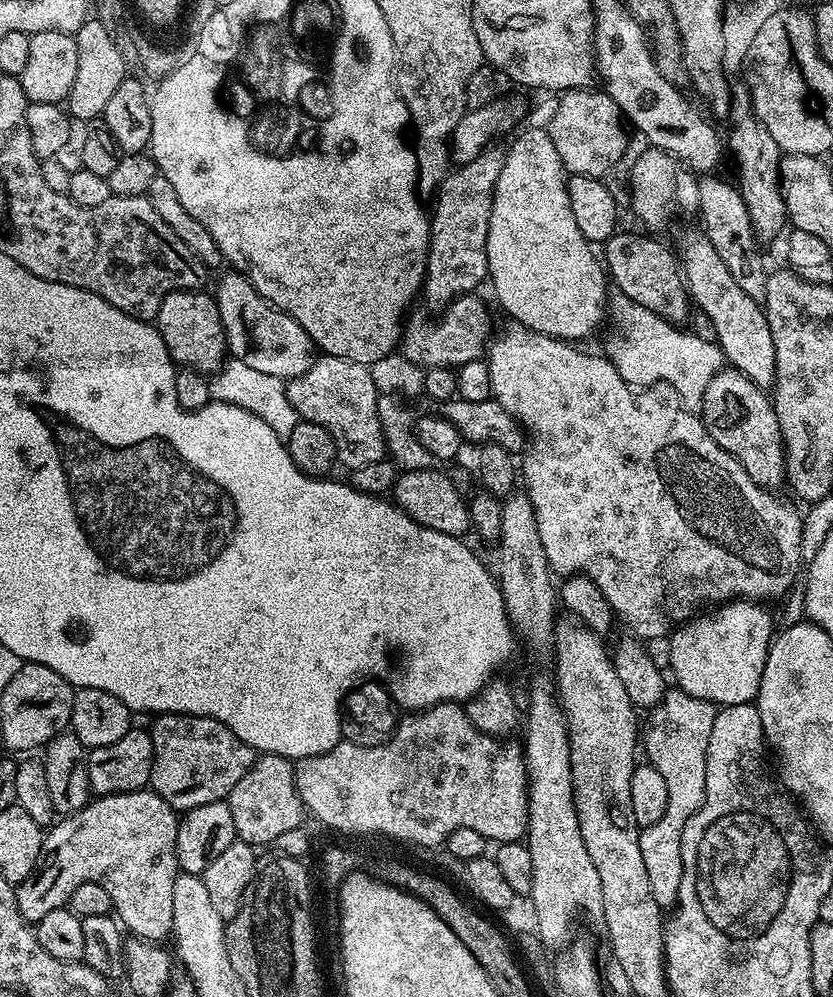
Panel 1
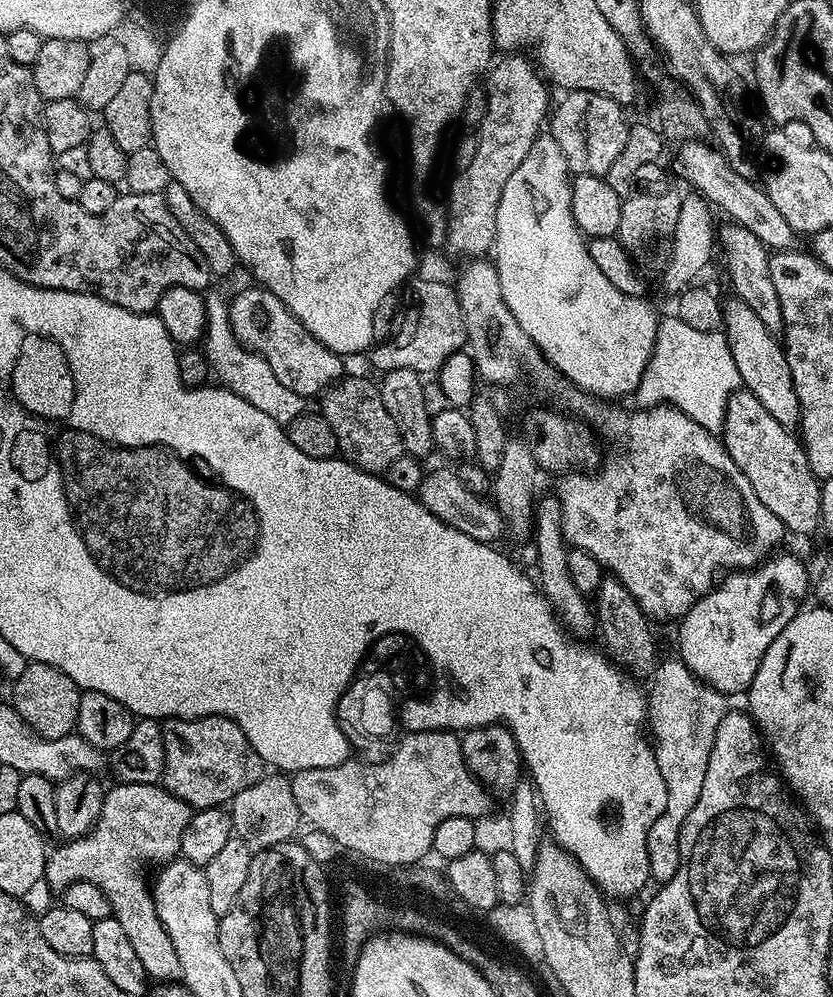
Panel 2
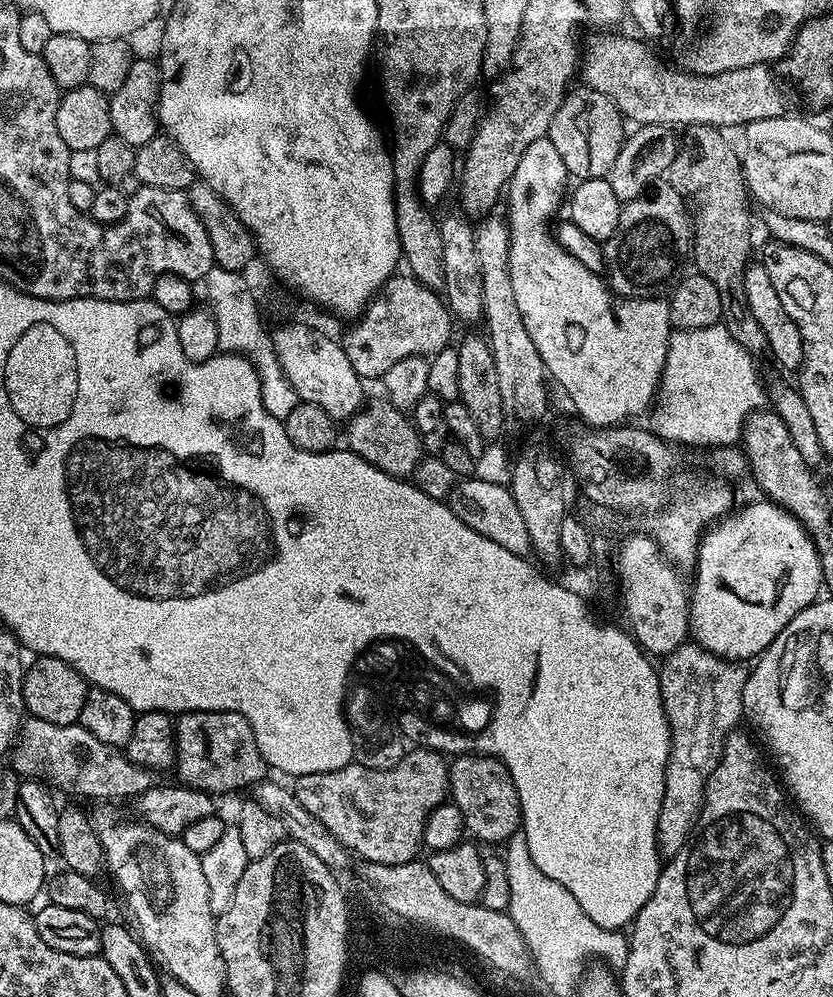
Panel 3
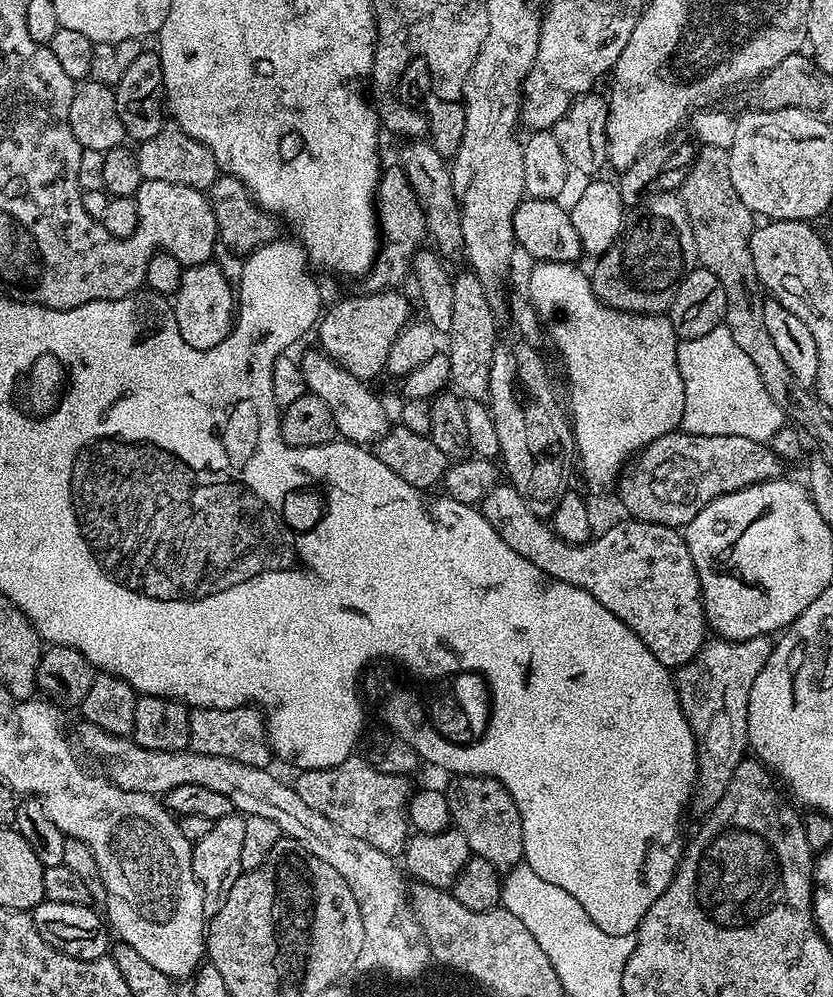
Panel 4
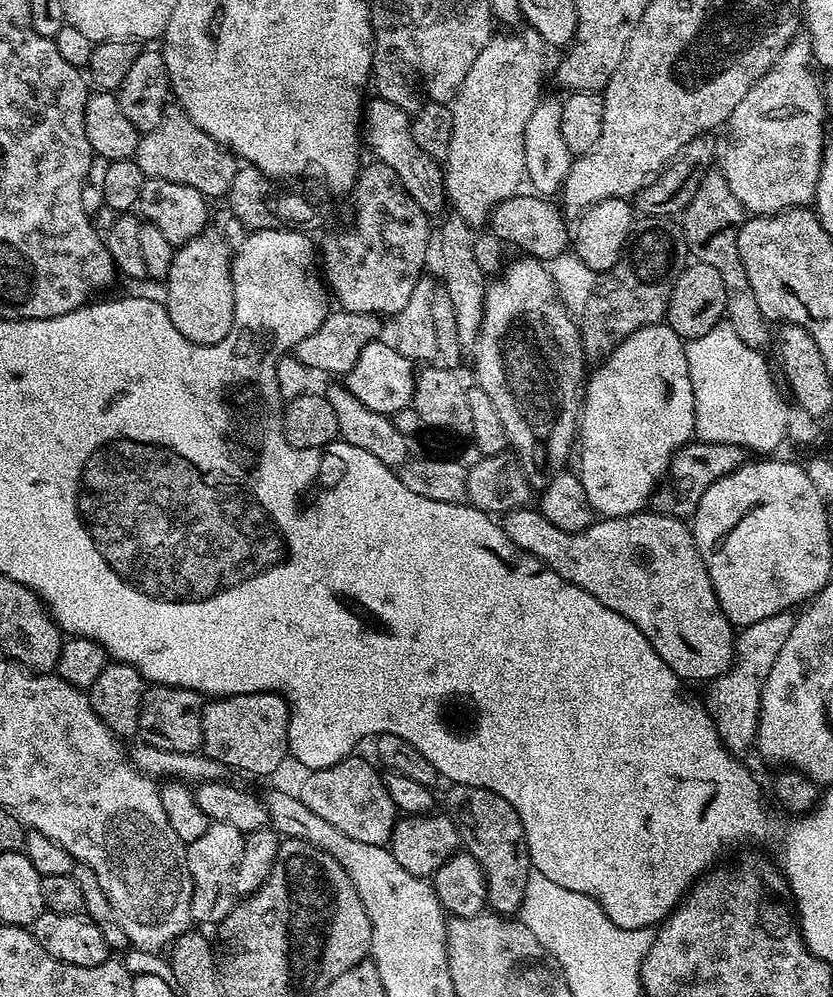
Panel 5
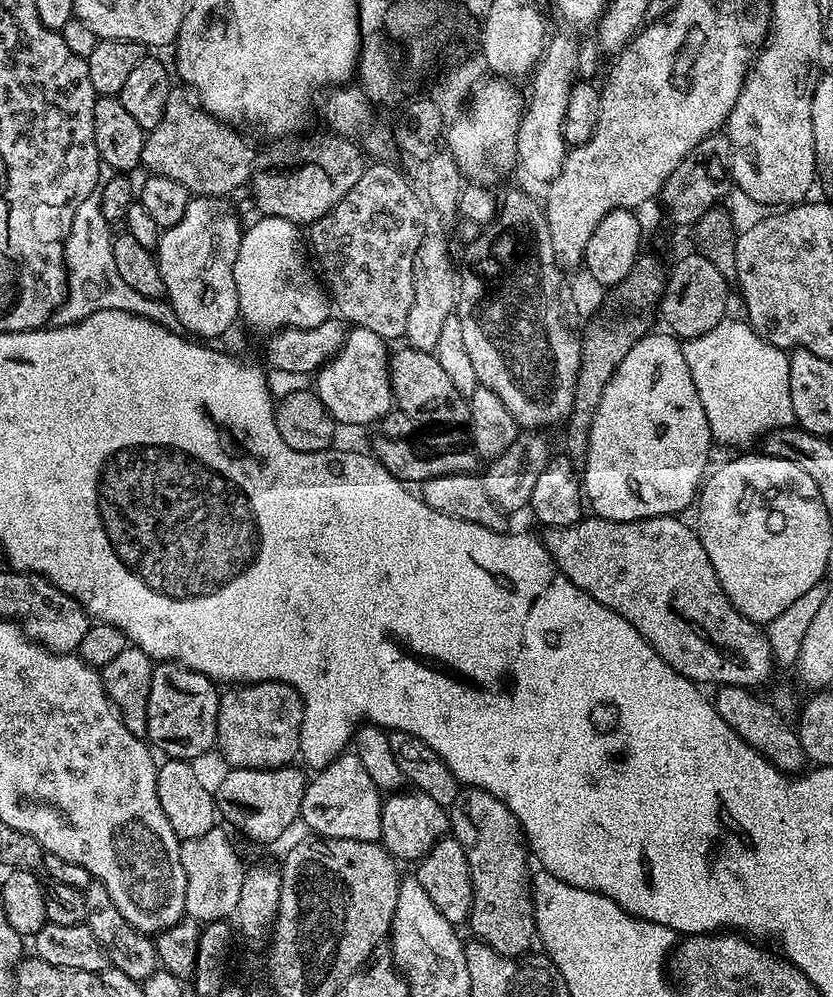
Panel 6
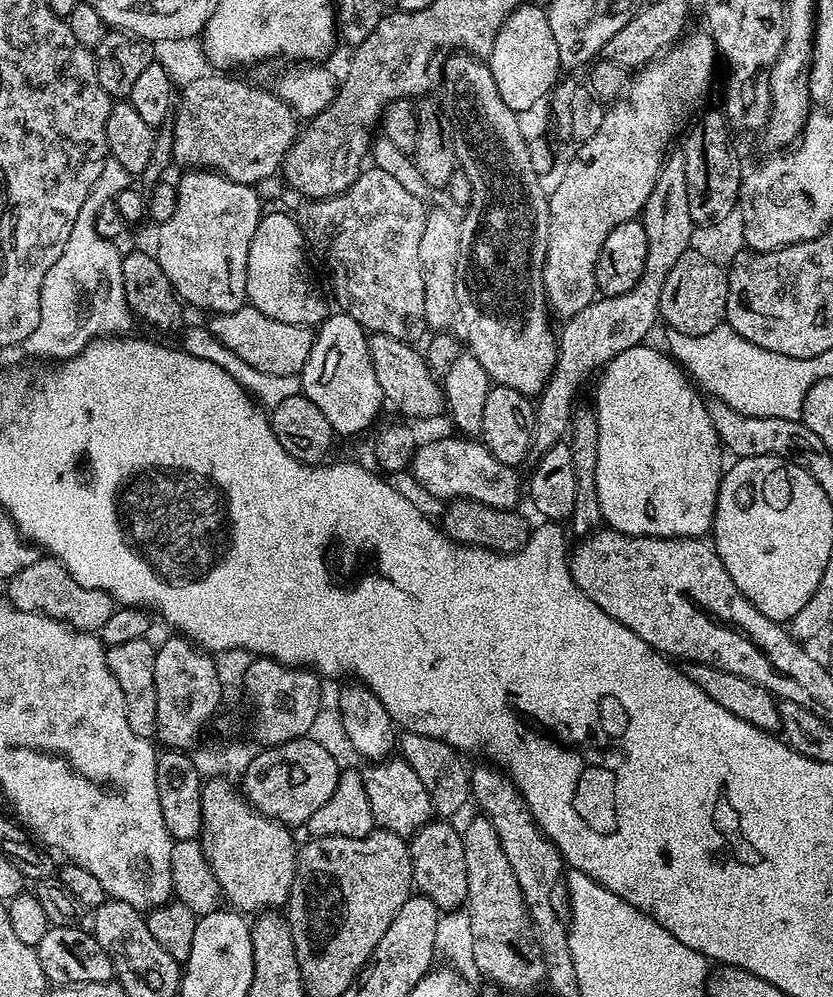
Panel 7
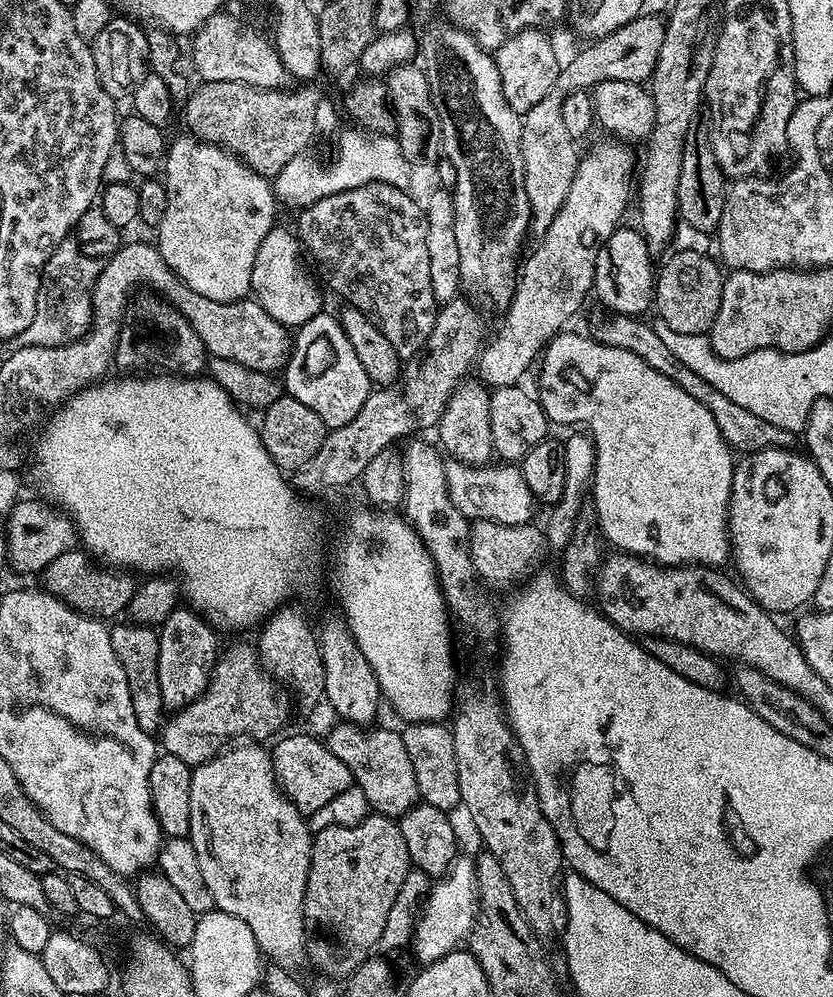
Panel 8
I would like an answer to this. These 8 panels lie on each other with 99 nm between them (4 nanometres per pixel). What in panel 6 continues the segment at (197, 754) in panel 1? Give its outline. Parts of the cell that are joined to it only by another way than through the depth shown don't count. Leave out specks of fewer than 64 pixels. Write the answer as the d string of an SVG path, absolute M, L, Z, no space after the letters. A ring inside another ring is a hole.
M267 680L261 684L241 684L232 686L221 695L218 706L218 726L216 727L216 748L224 755L225 765L234 768L283 768L300 756L300 735L304 703L288 684L277 680Z

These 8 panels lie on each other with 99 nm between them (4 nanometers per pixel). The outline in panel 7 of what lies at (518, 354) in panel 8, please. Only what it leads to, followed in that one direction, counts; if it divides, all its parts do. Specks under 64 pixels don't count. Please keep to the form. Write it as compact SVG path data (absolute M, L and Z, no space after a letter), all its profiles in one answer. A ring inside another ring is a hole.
M707 31L690 32L676 40L663 56L651 60L627 81L623 93L605 107L602 126L598 126L594 138L586 138L577 147L580 149L565 166L556 189L553 192L551 189L548 196L548 245L540 282L544 286L544 298L551 315L560 316L561 321L578 314L578 310L590 306L590 302L597 299L596 263L602 242L606 242L614 226L637 219L643 213L646 198L650 198L650 190L654 190L654 182L658 182L660 168L670 148L668 143L675 138L680 123L691 112L699 113L705 107L704 99L712 88L712 71L716 64L718 68L717 44Z

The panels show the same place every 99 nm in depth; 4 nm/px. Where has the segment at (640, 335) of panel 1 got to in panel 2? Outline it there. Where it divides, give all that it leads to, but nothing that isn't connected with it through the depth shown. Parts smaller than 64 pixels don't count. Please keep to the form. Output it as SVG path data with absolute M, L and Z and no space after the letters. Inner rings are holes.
M668 314L658 326L652 357L638 382L634 400L640 408L669 404L694 418L707 432L716 434L724 427L728 399L741 388L738 366L734 364L734 354L730 354L728 337L723 331L694 330L676 315Z

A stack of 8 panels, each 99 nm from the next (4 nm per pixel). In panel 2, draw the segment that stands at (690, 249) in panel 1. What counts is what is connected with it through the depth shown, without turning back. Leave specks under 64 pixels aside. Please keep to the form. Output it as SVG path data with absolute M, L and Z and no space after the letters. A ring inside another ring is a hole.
M735 298L729 299L729 304L723 305L724 322L722 331L728 337L730 354L734 354L734 364L738 366L740 383L775 420L789 430L799 429L800 407L798 394L794 394L794 378L790 378L790 362L786 362L783 343L777 333L766 330L764 323L758 319L758 314L746 306L746 302Z

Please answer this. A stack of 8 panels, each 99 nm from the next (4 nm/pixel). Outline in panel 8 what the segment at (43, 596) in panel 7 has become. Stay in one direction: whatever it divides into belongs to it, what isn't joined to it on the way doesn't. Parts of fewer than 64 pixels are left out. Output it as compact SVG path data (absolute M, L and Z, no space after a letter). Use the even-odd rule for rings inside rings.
M73 550L54 558L54 562L50 562L50 566L44 568L42 579L43 591L57 596L76 612L83 612L85 616L94 616L105 622L111 621L116 618L111 616L116 616L119 612L121 615L127 609L137 586L137 581L127 571L105 570L93 563L88 553L83 550Z

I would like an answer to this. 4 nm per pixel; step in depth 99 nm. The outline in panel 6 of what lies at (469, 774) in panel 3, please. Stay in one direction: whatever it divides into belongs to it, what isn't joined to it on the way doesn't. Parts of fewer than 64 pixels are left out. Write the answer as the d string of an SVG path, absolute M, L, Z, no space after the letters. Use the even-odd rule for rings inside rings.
M465 787L454 798L448 809L450 836L461 844L469 863L470 878L473 882L473 908L470 917L472 936L488 944L495 952L503 956L520 958L529 951L536 934L536 908L532 904L532 882L528 872L530 852L526 847L526 837L518 818L494 794L483 792L480 788Z

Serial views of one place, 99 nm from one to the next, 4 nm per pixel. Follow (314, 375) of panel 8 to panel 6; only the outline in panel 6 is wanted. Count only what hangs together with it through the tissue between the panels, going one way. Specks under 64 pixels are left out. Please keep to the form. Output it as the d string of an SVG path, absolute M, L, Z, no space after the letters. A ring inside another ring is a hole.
M353 327L333 360L314 376L314 391L337 425L375 425L394 407L392 379L388 373L390 348L374 330ZM388 347L388 348L387 348Z

